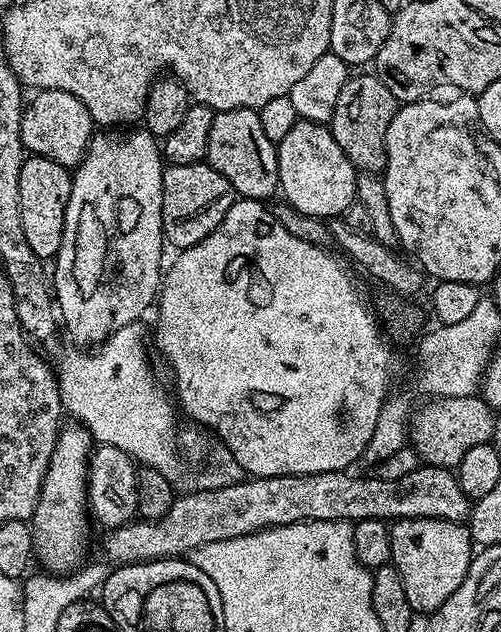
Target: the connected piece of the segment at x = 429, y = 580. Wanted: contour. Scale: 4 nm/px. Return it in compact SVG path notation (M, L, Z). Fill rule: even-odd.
M402 517L391 522L391 565L402 575L402 587L406 587L406 599L410 599L413 614L435 613L466 579L466 571L474 556L472 531L467 524L446 522L436 518Z

